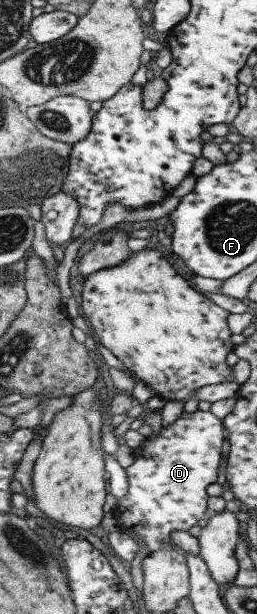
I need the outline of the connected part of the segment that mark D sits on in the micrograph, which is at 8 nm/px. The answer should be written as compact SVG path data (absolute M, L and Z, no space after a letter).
M196 409L191 413L182 411L174 422L160 429L159 436L158 434L156 434L156 436L152 436L152 434L150 434L150 436L145 438L145 441L142 442L142 446L136 451L134 462L132 462L132 464L130 464L127 468L123 469L128 478L128 494L124 494L120 500L117 500L116 509L114 510L115 516L119 520L119 532L123 532L128 536L136 536L136 538L140 540L140 544L144 544L146 550L149 550L149 552L152 553L157 550L167 548L167 544L165 542L167 542L167 540L171 537L171 532L174 532L175 530L188 530L190 526L196 525L196 521L200 520L200 518L208 517L205 515L207 510L207 500L209 498L206 493L206 486L208 486L208 484L214 484L214 482L217 481L217 467L221 460L221 446L224 438L222 428L223 422L217 417L214 417L210 411L200 411L199 409Z

